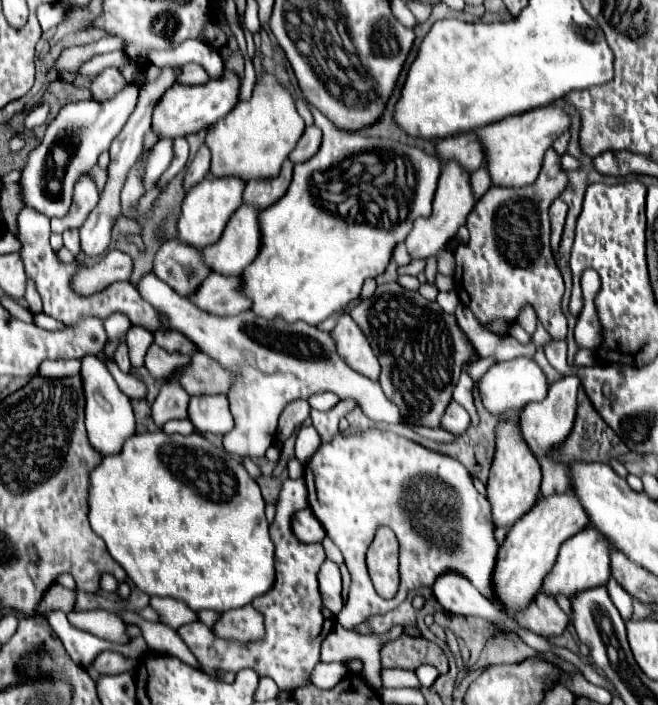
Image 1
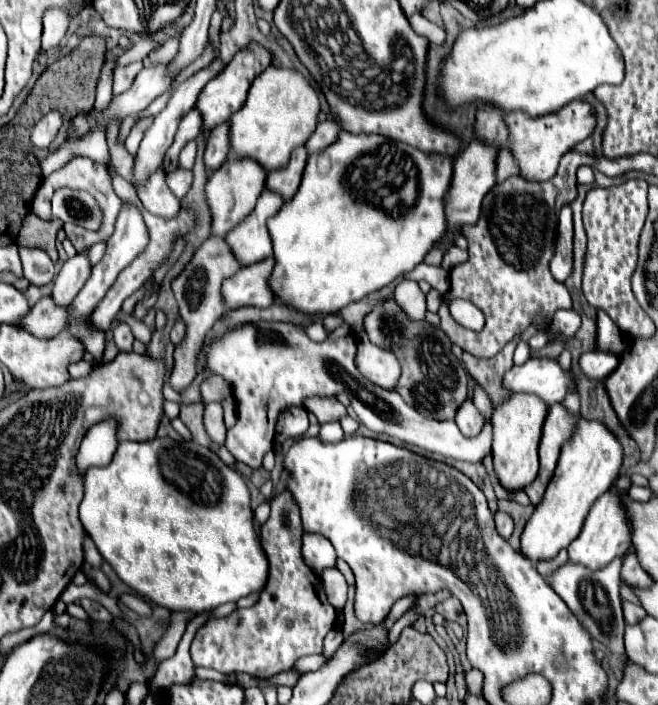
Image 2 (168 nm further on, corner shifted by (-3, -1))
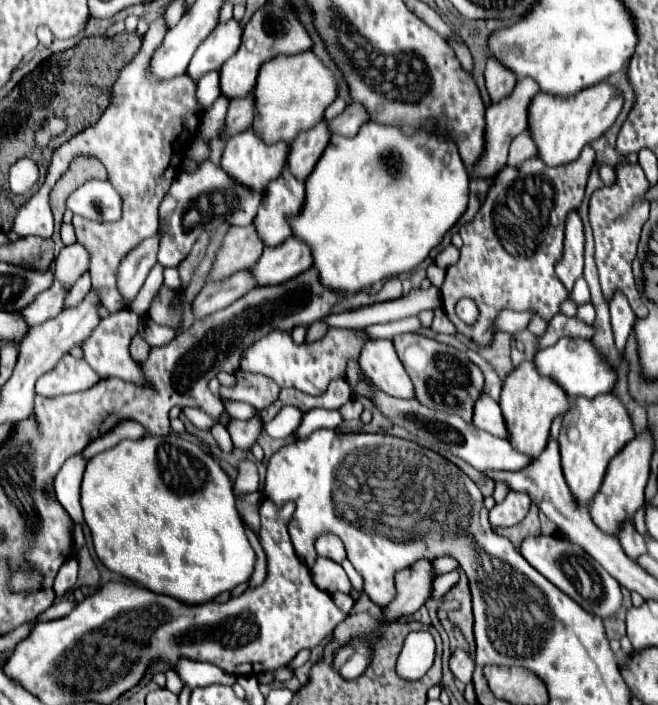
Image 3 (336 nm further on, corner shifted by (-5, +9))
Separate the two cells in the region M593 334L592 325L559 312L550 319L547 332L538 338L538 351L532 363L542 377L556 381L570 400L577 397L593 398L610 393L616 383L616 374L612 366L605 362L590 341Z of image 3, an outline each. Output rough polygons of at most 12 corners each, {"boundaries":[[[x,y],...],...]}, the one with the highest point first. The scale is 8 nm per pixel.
{"boundaries":[[[559,312],[550,319],[547,332],[538,338],[538,349],[562,339],[590,340],[592,325]],[[563,337],[532,363],[570,400],[610,393],[612,366],[591,341]]]}

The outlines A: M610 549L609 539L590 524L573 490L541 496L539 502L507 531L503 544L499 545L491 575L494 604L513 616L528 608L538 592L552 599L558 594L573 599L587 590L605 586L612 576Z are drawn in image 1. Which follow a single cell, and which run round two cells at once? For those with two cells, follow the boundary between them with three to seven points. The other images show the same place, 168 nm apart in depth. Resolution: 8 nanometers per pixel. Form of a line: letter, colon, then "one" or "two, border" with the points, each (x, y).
A: two, border (589, 524), (569, 537), (559, 547), (553, 565), (543, 577), (540, 587), (541, 591)

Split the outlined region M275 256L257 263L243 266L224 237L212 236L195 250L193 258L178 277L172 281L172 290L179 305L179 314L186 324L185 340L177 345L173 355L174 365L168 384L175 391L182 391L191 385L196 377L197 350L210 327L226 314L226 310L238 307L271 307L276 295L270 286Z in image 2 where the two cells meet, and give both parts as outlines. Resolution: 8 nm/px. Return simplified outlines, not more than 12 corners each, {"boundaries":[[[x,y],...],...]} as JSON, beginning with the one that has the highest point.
{"boundaries":[[[212,236],[172,281],[185,340],[168,384],[196,377],[197,350],[226,314],[222,286],[243,267]],[[275,256],[243,266],[222,286],[226,310],[271,307]]]}

